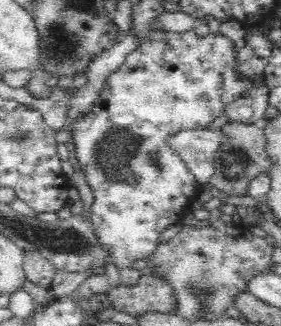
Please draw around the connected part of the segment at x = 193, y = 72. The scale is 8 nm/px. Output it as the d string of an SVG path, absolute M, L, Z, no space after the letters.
M194 31L183 34L165 34L164 32L150 34L147 38L142 40L139 48L134 51L133 54L129 55L124 65L110 76L109 84L96 100L95 109L97 112L88 114L85 118L76 121L74 124L73 132L77 159L79 160L82 171L85 173L86 183L95 194L95 202L93 202L90 207L90 222L92 222L96 234L100 236L100 242L106 243L108 248L112 248L112 256L116 257L116 266L120 269L130 267L137 261L137 257L152 254L157 249L157 245L160 244L159 239L162 233L164 233L170 225L182 223L184 215L186 215L186 207L193 200L194 186L192 186L192 183L194 183L195 177L192 176L186 164L170 150L164 139L166 139L166 135L176 133L176 131L206 127L212 119L216 119L216 117L220 115L220 111L222 111L222 107L224 107L226 103L230 103L232 99L236 99L246 87L250 87L254 81L258 81L258 76L250 80L238 80L238 78L236 78L236 72L234 72L234 57L236 57L234 42L226 36L208 34L202 38L198 37Z

